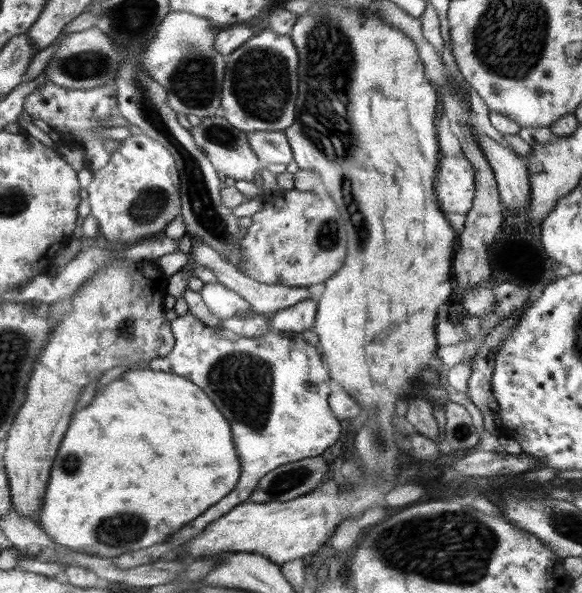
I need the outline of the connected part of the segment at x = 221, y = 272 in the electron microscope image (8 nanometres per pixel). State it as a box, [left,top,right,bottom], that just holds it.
[187,232,310,316]

